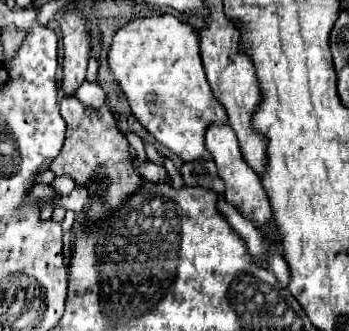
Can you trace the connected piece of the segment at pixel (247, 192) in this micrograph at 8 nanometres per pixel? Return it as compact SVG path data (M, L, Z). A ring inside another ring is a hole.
M229 124L207 128L207 132L205 132L205 146L207 146L209 154L213 156L213 160L217 164L219 178L225 184L225 194L223 196L227 198L227 202L237 206L239 212L243 216L247 216L249 220L253 220L257 224L265 224L271 218L271 206L269 206L267 194L263 192L259 176L245 164L245 160L243 160L243 156L239 152L239 140L235 136L235 130Z

